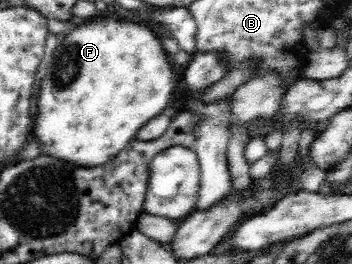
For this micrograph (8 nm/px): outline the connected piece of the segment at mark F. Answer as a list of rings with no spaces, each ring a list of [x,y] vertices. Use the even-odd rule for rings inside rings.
[[[95,16],[85,21],[80,20],[68,34],[65,34],[58,40],[58,45],[54,49],[54,52],[52,52],[52,57],[53,60],[49,64],[49,69],[44,78],[41,79],[37,92],[36,108],[34,108],[33,140],[40,141],[42,154],[50,154],[56,158],[85,167],[102,164],[110,160],[113,156],[116,156],[116,154],[133,139],[132,136],[135,136],[136,131],[140,130],[141,126],[144,126],[150,118],[158,116],[168,108],[168,104],[170,104],[170,100],[172,100],[172,92],[176,90],[176,82],[179,81],[172,67],[173,58],[170,57],[164,49],[164,44],[162,43],[159,32],[154,31],[154,28],[148,28],[144,23],[136,23],[136,21],[128,19]]]

